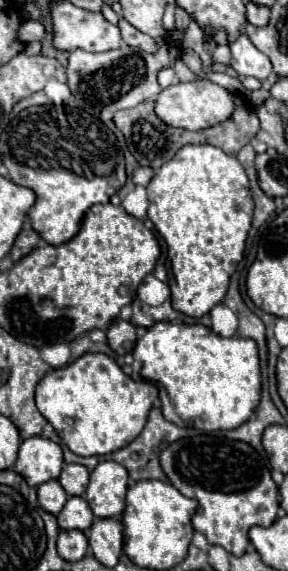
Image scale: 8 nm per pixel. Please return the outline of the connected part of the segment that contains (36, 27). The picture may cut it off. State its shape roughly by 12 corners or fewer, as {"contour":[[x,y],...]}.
{"contour":[[25,20],[19,28],[23,44],[43,40],[43,24]]}

